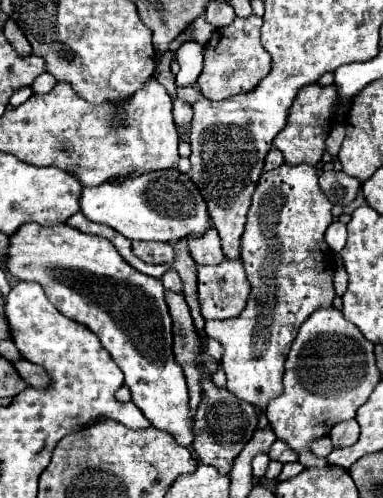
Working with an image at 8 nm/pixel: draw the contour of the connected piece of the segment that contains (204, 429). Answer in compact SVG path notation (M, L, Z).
M203 372L201 388L203 388L203 396L201 396L201 404L199 404L197 414L195 414L193 450L199 458L199 462L215 466L221 474L229 474L235 458L239 456L243 446L251 440L253 432L257 430L257 422L259 422L257 412L251 404L239 400L229 390L215 386L209 372Z

